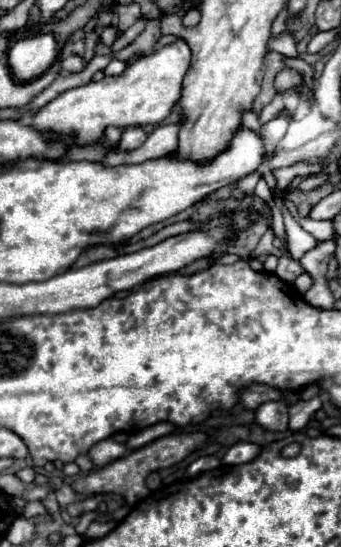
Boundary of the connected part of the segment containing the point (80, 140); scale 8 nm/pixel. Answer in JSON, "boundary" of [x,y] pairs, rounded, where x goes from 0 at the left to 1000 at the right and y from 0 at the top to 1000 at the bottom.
{"boundary":[[[543,75],[472,86],[449,101],[390,112],[384,122],[349,141],[308,141],[296,148],[267,148],[255,155],[196,163],[97,210],[91,232],[114,243],[161,243],[173,258],[191,258],[208,269],[249,269],[302,254],[308,236],[326,229],[349,236],[431,225],[460,229],[525,185],[537,137],[548,133],[554,112],[560,90]]]}

